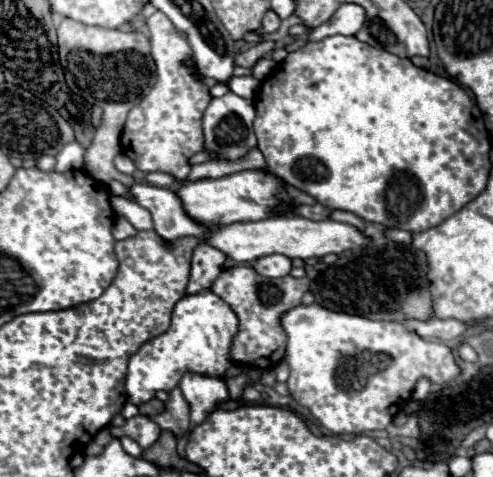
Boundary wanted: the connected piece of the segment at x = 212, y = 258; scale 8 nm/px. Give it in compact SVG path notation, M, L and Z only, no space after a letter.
M198 244L192 252L192 274L186 292L204 292L212 286L216 276L222 272L226 256L208 246L208 244Z

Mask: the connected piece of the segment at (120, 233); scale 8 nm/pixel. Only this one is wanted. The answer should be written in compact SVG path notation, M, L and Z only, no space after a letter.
M118 218L120 222L118 224L114 224L114 228L112 228L112 234L114 234L114 238L116 240L124 240L124 238L130 238L130 236L134 236L138 230L128 222L128 220L124 220L124 218Z

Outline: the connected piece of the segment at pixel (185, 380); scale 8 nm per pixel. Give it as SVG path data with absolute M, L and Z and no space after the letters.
M186 372L180 380L180 390L190 404L190 426L188 432L178 438L177 452L185 458L185 446L190 438L192 428L202 424L206 416L216 410L216 404L228 400L228 388L222 378L210 378L196 372Z

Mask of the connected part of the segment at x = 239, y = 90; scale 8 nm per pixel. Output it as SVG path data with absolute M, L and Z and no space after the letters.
M252 75L242 77L232 77L227 87L243 98L254 99L256 91L260 86L260 81L256 80Z

